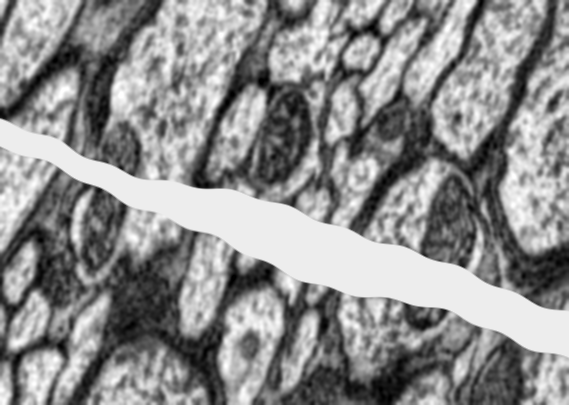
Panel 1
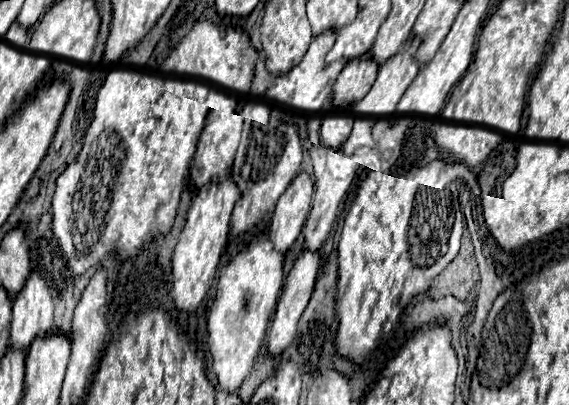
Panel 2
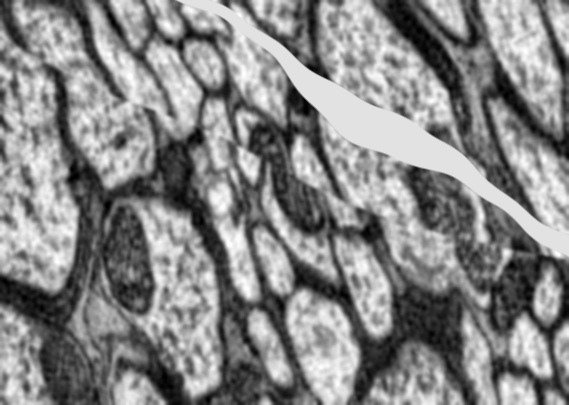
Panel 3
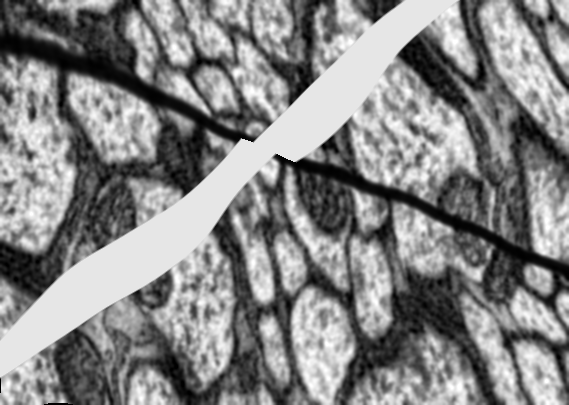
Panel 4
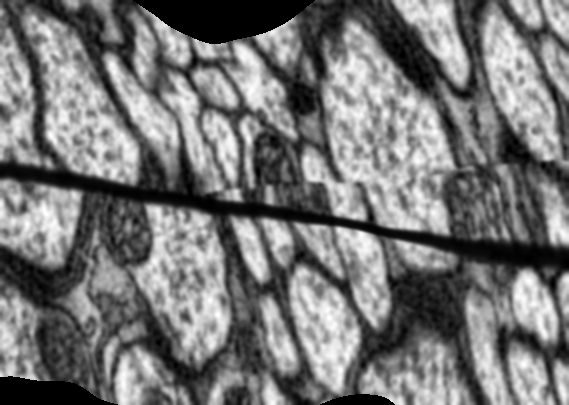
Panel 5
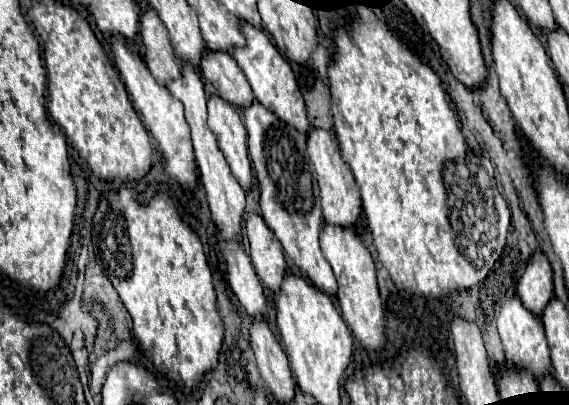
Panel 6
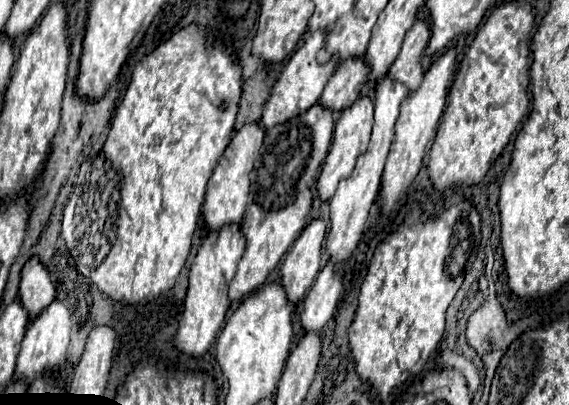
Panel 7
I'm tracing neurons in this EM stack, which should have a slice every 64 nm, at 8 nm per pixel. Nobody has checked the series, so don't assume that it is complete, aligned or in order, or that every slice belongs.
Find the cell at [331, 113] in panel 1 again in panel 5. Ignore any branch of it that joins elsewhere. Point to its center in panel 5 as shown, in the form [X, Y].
[218, 127]

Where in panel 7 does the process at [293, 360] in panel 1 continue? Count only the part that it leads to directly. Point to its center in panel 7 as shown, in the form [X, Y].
[291, 392]

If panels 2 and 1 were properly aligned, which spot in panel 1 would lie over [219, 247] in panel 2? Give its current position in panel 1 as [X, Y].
[224, 289]

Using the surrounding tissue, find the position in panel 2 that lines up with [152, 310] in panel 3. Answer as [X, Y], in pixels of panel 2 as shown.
[408, 262]

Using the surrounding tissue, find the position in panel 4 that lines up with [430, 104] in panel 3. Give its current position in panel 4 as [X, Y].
[449, 139]

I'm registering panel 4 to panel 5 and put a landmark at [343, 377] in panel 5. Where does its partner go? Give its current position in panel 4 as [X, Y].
[333, 392]

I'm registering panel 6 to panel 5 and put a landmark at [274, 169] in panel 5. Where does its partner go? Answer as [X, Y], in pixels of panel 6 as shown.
[284, 156]

